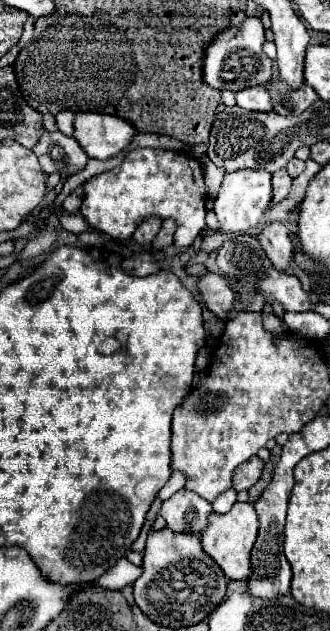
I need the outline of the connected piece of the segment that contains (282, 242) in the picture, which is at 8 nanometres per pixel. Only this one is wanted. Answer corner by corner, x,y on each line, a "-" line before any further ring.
267,223
257,239
273,265
287,267
293,261
293,241
283,223

